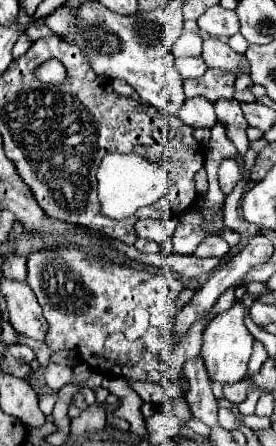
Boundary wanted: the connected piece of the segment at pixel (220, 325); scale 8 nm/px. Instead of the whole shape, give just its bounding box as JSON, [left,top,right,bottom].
[200,303,252,385]

